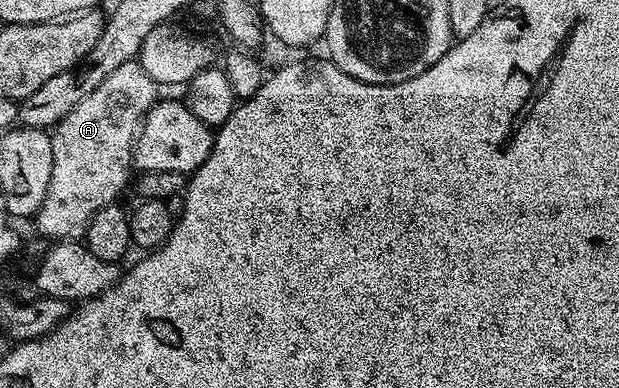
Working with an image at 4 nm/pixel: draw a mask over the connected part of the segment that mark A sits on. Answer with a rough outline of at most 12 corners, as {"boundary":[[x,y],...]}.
{"boundary":[[121,63],[54,126],[33,224],[87,236],[133,173],[157,84]]}

